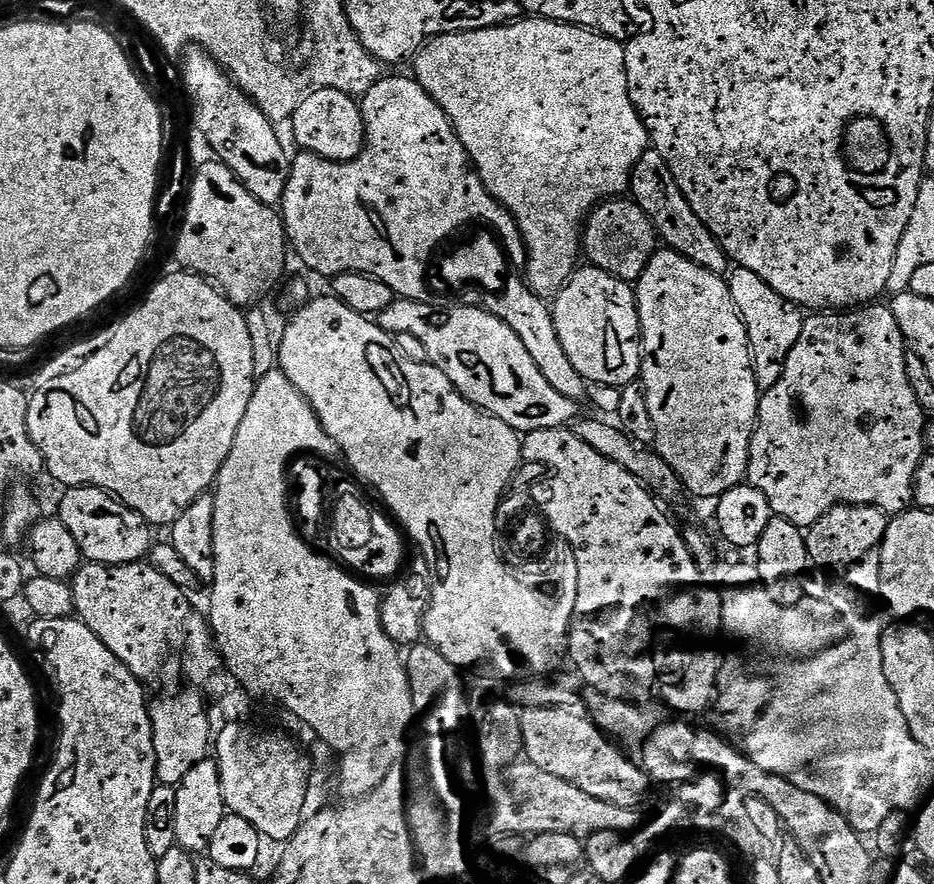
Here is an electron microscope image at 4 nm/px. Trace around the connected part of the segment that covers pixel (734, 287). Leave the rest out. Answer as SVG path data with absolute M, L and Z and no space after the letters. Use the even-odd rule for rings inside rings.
M733 267L727 282L748 331L748 345L752 351L752 365L758 386L761 390L770 389L786 370L786 358L790 358L790 350L794 350L794 342L798 342L802 334L805 313L786 297L779 296L762 277L745 268Z

